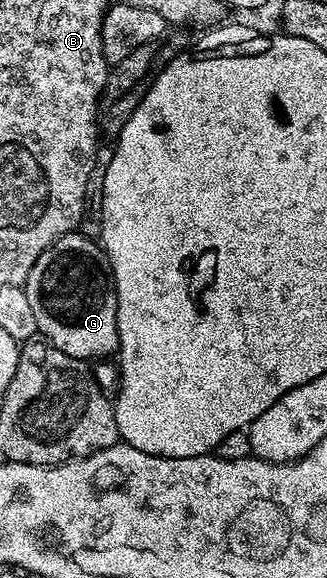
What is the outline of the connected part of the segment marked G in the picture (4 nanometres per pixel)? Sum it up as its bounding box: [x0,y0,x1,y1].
[24,230,118,362]

